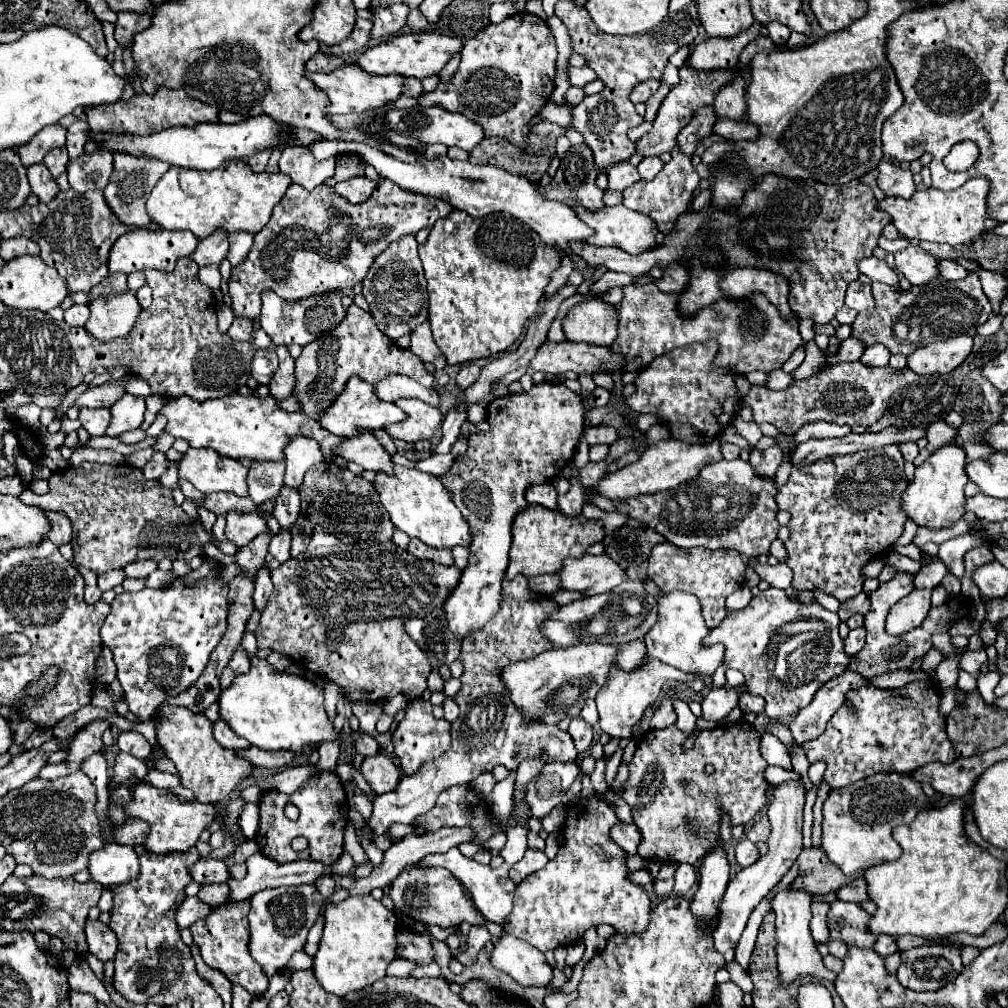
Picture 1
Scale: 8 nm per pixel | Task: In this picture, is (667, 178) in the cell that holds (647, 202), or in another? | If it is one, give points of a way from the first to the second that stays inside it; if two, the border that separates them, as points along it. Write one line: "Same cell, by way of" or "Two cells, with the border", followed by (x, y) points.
Same cell, by way of (655, 190)

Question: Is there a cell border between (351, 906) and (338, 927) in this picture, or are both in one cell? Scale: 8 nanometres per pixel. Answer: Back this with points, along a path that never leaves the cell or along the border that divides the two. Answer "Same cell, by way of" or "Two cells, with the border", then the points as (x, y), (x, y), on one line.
Same cell, by way of (347, 917)

